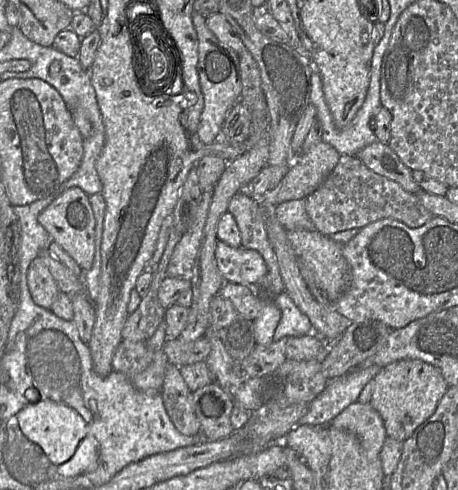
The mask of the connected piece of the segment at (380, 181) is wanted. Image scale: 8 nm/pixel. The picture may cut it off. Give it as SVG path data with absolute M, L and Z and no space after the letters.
M340 155L337 165L324 182L305 198L305 210L314 228L325 236L354 228L361 229L384 218L393 218L410 228L419 228L434 216L415 194L407 192L397 182L370 170L357 156L349 155Z

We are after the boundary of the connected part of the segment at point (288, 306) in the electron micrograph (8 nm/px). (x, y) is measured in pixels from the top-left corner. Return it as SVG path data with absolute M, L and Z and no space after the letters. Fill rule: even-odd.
M285 291L272 300L281 311L280 321L274 332L274 341L282 337L305 336L312 333L313 327L309 318L301 312Z

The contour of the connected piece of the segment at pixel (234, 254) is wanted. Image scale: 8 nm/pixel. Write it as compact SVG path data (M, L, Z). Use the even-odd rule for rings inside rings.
M220 240L216 243L215 258L225 282L257 286L267 272L259 252L242 246L231 247Z

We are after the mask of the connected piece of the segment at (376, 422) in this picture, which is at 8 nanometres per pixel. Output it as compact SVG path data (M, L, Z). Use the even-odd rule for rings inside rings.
M369 402L351 403L330 421L330 425L354 433L368 459L379 457L387 433L381 415Z

